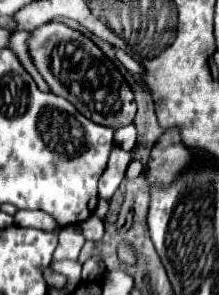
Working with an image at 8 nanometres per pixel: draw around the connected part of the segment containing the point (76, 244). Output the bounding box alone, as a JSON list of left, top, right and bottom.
[53,226,85,262]

